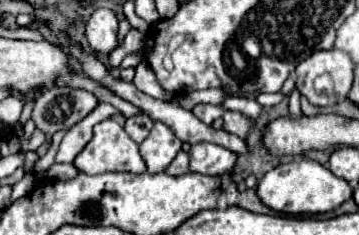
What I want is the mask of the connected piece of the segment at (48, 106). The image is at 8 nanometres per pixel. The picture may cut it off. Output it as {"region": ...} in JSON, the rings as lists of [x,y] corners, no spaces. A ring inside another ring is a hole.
{"region":[[[53,86],[35,98],[31,120],[41,132],[53,136],[59,130],[69,130],[95,106],[97,98],[91,92],[67,86]]]}

